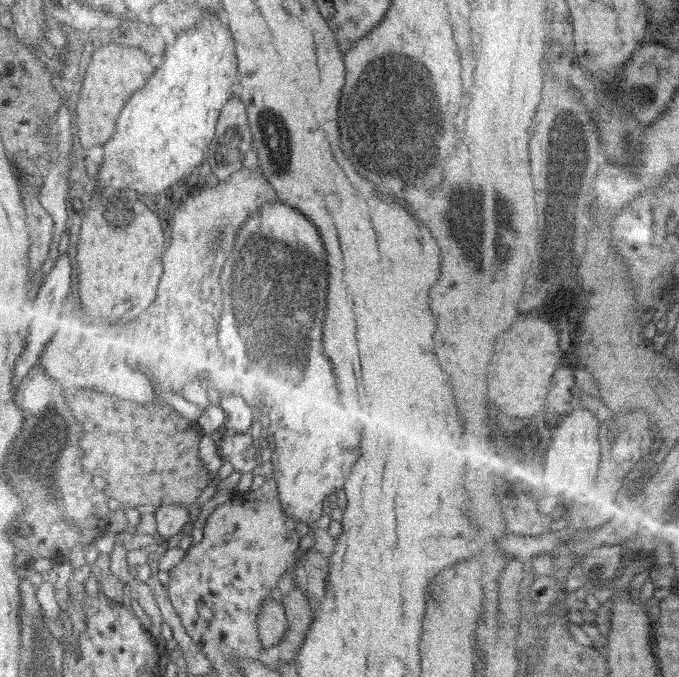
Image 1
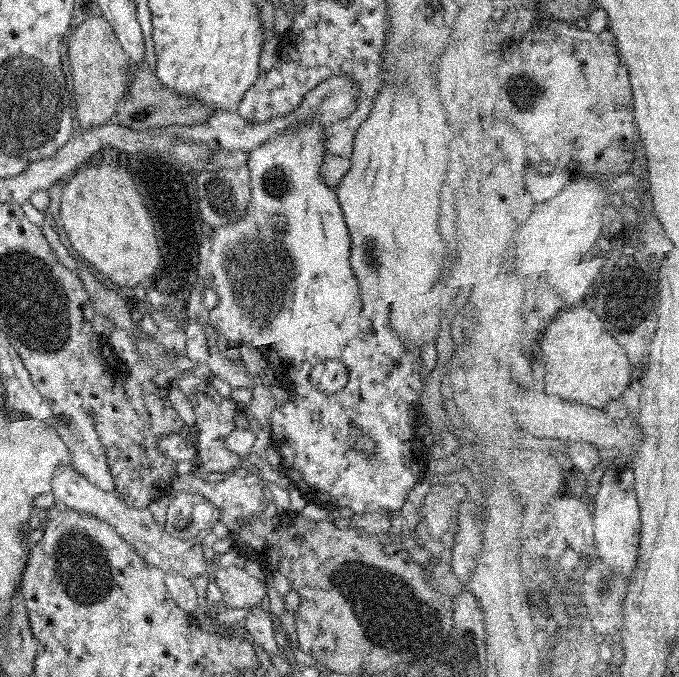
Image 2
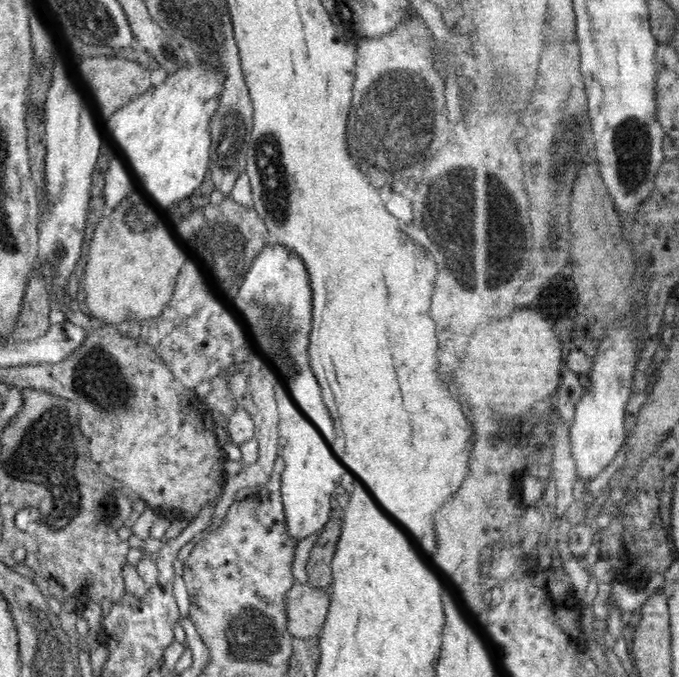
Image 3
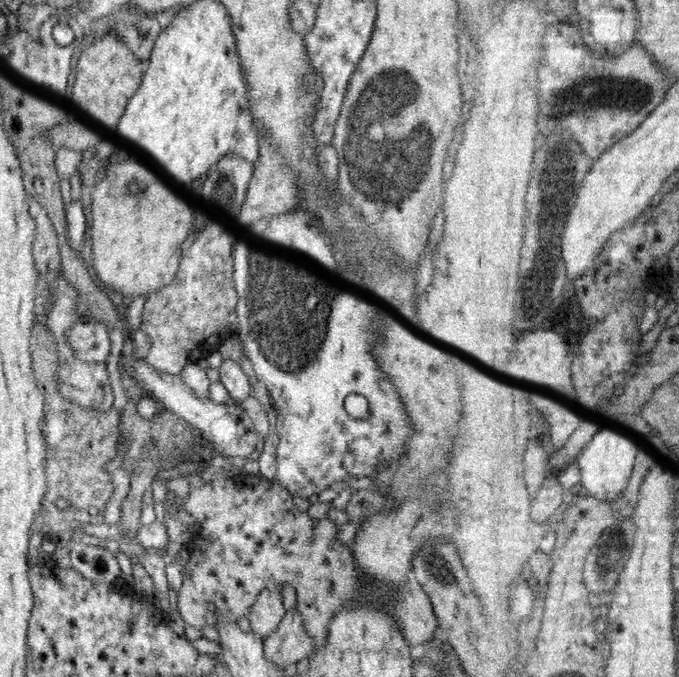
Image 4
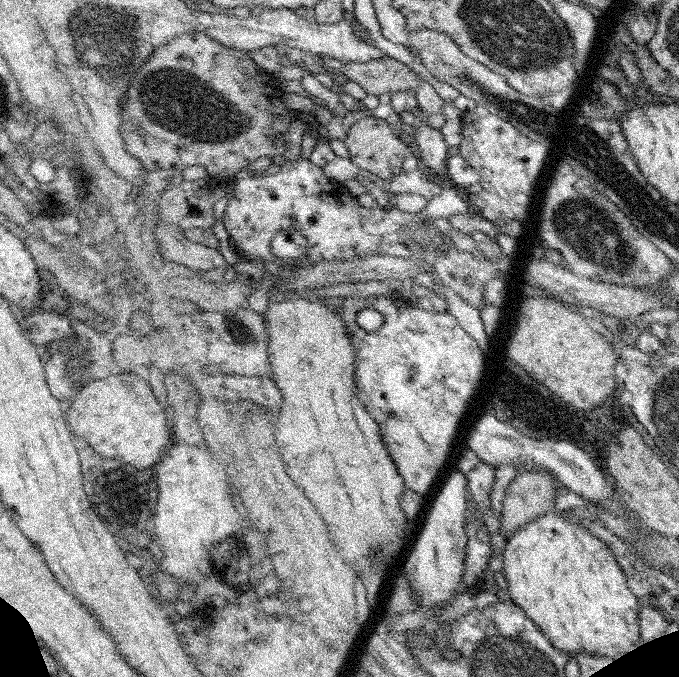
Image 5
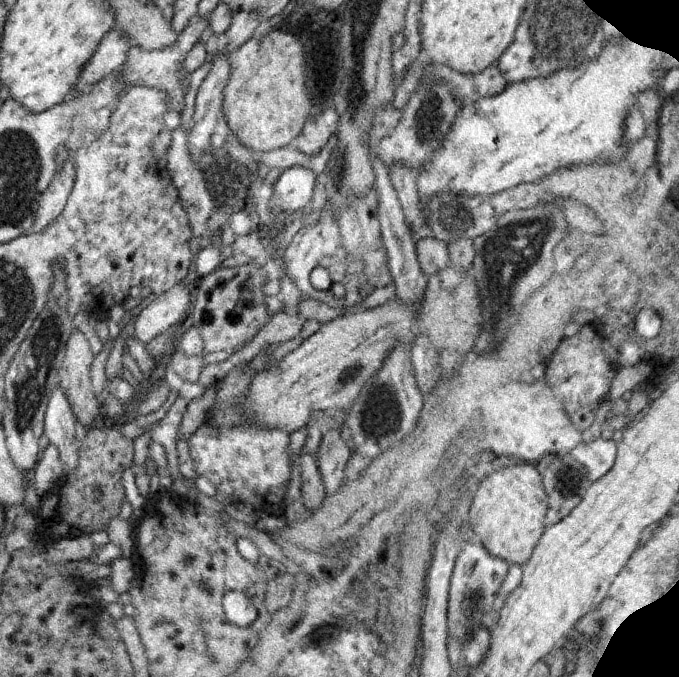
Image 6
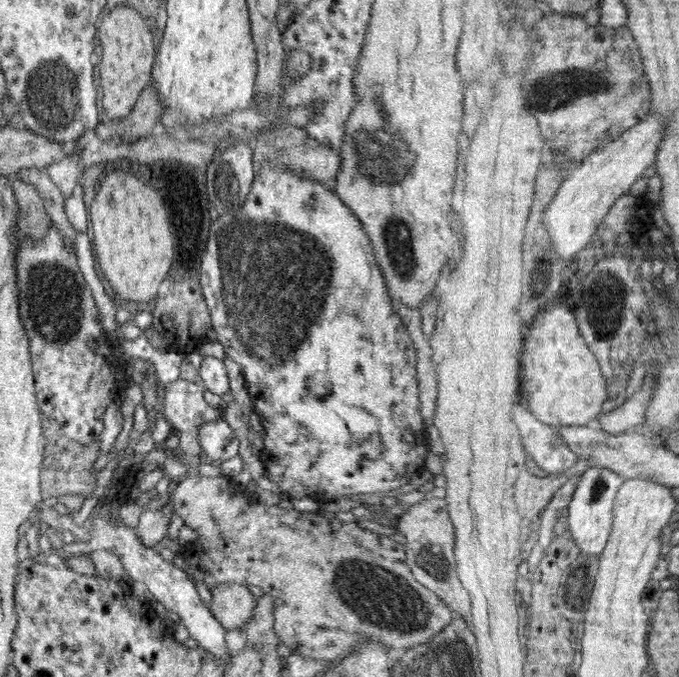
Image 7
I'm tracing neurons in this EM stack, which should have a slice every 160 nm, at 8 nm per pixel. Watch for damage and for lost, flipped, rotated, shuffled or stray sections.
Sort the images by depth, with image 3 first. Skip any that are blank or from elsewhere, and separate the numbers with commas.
3, 1, 4, 7, 2, 5, 6

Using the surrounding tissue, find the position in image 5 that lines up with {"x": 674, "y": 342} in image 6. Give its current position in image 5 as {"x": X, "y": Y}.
{"x": 231, "y": 660}

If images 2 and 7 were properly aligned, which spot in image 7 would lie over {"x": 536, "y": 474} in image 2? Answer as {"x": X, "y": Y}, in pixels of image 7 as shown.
{"x": 523, "y": 489}

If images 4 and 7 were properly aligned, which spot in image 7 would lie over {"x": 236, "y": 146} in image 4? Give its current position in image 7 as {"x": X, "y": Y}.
{"x": 237, "y": 120}

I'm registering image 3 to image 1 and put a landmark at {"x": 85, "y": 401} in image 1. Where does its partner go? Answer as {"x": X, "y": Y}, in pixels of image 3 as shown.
{"x": 92, "y": 382}

